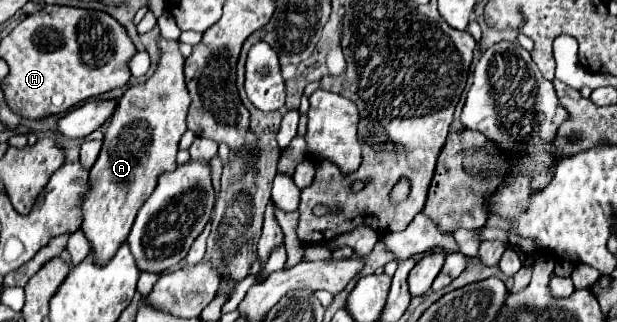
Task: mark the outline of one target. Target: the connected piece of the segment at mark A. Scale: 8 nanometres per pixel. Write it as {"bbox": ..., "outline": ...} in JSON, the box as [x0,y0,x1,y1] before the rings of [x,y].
{"bbox":[83,38,191,262],"outline":[[[159,38],[159,64],[153,76],[145,82],[133,84],[119,100],[111,124],[103,138],[103,148],[97,162],[91,168],[91,190],[85,196],[83,232],[91,242],[91,250],[97,262],[107,262],[115,256],[117,248],[127,240],[137,210],[145,204],[155,190],[157,178],[163,172],[177,168],[177,144],[187,130],[185,116],[191,104],[179,42]]]}

